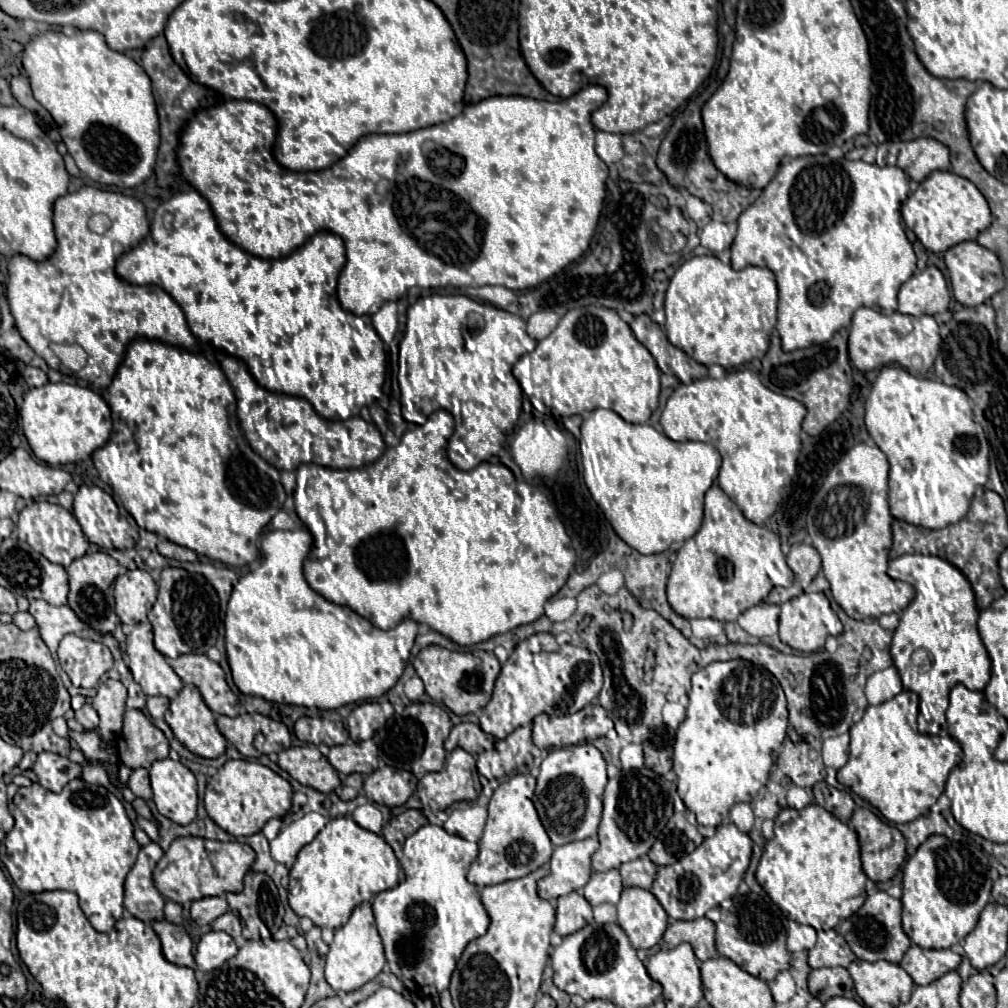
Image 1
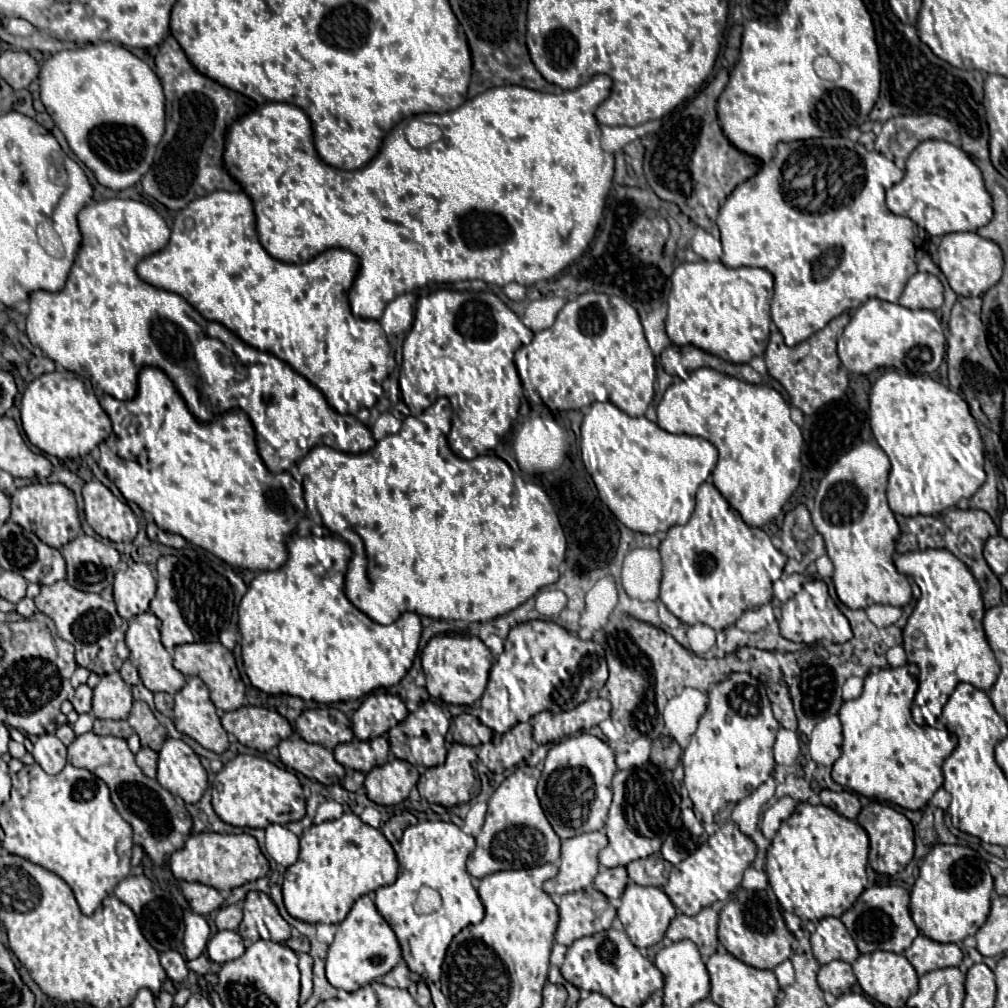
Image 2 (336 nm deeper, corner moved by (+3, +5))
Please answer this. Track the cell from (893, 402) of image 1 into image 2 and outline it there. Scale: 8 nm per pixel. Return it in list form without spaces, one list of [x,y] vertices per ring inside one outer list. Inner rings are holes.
[[[889,368],[882,377],[878,377],[870,391],[870,427],[890,460],[886,494],[890,509],[898,515],[938,515],[954,507],[960,499],[970,499],[986,480],[984,443],[978,425],[970,415],[968,403],[928,375],[898,373],[896,369]]]

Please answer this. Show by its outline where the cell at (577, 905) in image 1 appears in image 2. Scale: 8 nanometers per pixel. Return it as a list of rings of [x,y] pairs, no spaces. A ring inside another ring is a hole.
[[[594,887],[562,895],[558,911],[560,923],[556,941],[566,947],[580,937],[606,931],[616,917],[616,909],[610,905],[606,895],[598,893]]]

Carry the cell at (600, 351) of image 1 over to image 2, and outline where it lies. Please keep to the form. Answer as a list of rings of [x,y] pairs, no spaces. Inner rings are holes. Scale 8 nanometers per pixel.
[[[582,293],[568,301],[560,309],[550,331],[544,329],[536,333],[530,344],[516,351],[514,362],[525,391],[524,396],[530,405],[545,405],[552,413],[579,410],[594,401],[612,401],[630,417],[640,417],[654,397],[655,356],[648,347],[636,309],[622,297],[606,293]]]

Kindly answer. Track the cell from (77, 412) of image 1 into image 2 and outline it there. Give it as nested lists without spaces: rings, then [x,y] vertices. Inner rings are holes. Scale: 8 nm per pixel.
[[[54,371],[36,377],[24,391],[20,417],[30,443],[58,459],[84,457],[112,433],[110,417],[100,407],[92,383],[76,373]]]

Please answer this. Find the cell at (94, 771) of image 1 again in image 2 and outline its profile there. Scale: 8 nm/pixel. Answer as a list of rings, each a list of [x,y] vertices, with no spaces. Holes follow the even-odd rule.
[[[92,731],[78,735],[68,747],[68,763],[88,769],[110,787],[112,803],[116,805],[122,819],[128,821],[134,829],[134,843],[146,851],[154,865],[164,867],[170,861],[170,855],[182,849],[184,841],[190,837],[192,831],[190,813],[168,789],[164,789],[156,779],[146,777],[142,769],[138,769],[134,753],[128,749],[126,739],[112,735],[102,737]]]

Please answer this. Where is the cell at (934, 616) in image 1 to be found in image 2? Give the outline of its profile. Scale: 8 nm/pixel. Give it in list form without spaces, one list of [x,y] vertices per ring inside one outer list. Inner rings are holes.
[[[926,549],[904,553],[896,557],[894,563],[896,569],[910,575],[922,591],[918,605],[904,627],[904,649],[908,661],[920,667],[920,685],[914,697],[912,717],[920,726],[934,727],[944,703],[958,683],[970,683],[976,689],[988,691],[998,677],[1000,665],[984,635],[984,603],[980,587],[962,561],[946,549]]]

